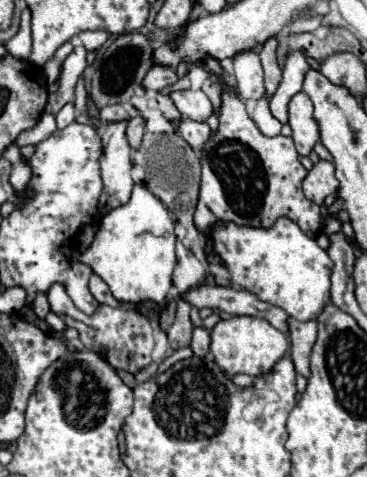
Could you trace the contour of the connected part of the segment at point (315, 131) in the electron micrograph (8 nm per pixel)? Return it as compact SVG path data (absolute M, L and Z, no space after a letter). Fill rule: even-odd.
M298 93L292 97L288 109L290 109L288 123L292 127L292 139L296 143L296 151L306 157L320 141L320 129L314 119L314 105L306 93Z

